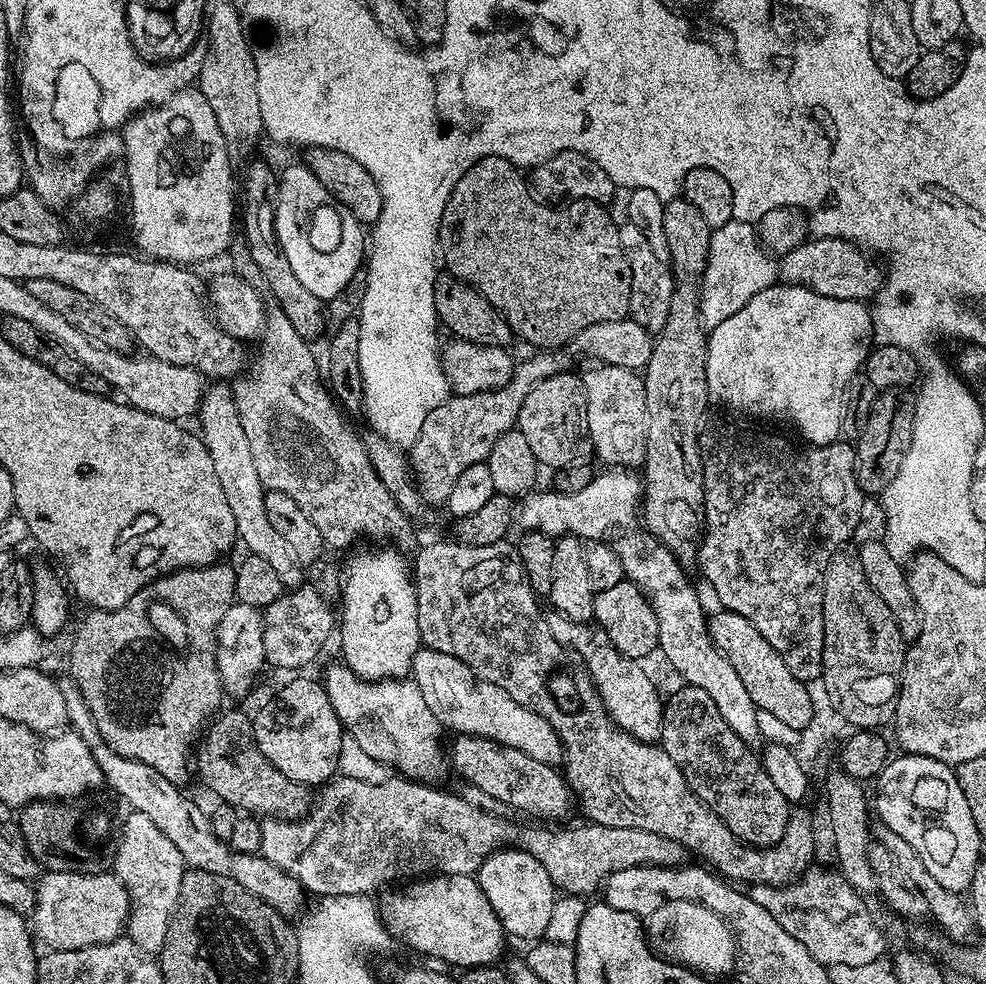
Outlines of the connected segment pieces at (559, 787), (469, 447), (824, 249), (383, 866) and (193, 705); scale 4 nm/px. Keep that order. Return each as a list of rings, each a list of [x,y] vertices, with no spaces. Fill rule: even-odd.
[[[457,735],[455,739],[452,749],[449,747],[446,752],[451,771],[456,771],[465,780],[465,785],[490,794],[497,805],[505,804],[508,808],[517,808],[528,815],[525,817],[535,818],[540,822],[564,822],[572,808],[574,812],[574,797],[568,789],[568,781],[553,765],[538,762],[538,758],[522,754],[522,750],[514,750],[481,736]]]
[[[552,350],[532,354],[529,360],[515,365],[510,382],[493,392],[479,392],[465,396],[449,395],[442,406],[434,406],[422,422],[422,430],[410,449],[410,467],[416,489],[425,505],[447,505],[450,498],[450,486],[454,481],[475,464],[485,463],[498,438],[517,427],[520,419],[520,407],[524,396],[538,382],[550,379],[565,367],[564,360]]]
[[[818,236],[804,241],[802,246],[790,250],[790,254],[779,257],[778,276],[785,284],[802,286],[814,290],[814,294],[822,294],[826,298],[842,298],[843,300],[871,301],[879,288],[882,287],[882,268],[875,264],[877,261],[871,255],[865,254],[850,240],[840,240],[829,236]]]
[[[337,775],[331,782],[323,785],[319,789],[318,795],[315,797],[314,803],[309,808],[306,815],[300,820],[274,820],[271,818],[265,819],[261,823],[261,846],[259,855],[265,856],[268,861],[274,866],[278,866],[286,874],[290,874],[300,883],[301,888],[305,893],[316,895],[316,898],[326,896],[368,896],[372,894],[375,888],[383,889],[385,887],[384,880],[396,880],[392,882],[411,882],[417,878],[427,878],[433,874],[449,876],[450,874],[466,874],[473,875],[480,869],[480,861],[485,860],[492,852],[498,852],[501,848],[514,847],[520,848],[526,854],[530,854],[534,858],[538,858],[538,862],[542,862],[542,866],[546,866],[546,874],[550,874],[553,884],[561,893],[573,892],[574,895],[580,896],[583,892],[597,891],[598,885],[607,880],[613,872],[617,872],[622,868],[636,868],[639,864],[658,864],[661,866],[680,866],[685,863],[686,849],[678,842],[674,842],[665,836],[658,834],[650,834],[646,830],[638,830],[637,828],[607,828],[601,824],[593,824],[591,822],[583,822],[577,828],[564,828],[568,826],[560,826],[555,832],[555,827],[552,826],[537,826],[532,822],[524,822],[528,824],[515,824],[512,820],[507,820],[504,816],[495,816],[495,811],[485,810],[478,806],[470,806],[470,802],[464,800],[463,795],[456,794],[454,796],[450,792],[442,792],[438,786],[433,786],[428,782],[417,782],[407,778],[389,778],[382,782],[358,782],[358,778],[346,778],[345,776]]]
[[[228,562],[168,572],[142,586],[142,590],[138,590],[126,606],[89,611],[68,652],[68,668],[72,671],[70,680],[81,692],[106,746],[110,746],[110,750],[119,756],[158,770],[158,774],[172,784],[187,785],[192,743],[199,738],[200,731],[202,736],[204,723],[221,711],[216,631],[218,622],[222,622],[222,614],[226,614],[236,600],[235,581],[235,567],[231,563],[228,565]]]

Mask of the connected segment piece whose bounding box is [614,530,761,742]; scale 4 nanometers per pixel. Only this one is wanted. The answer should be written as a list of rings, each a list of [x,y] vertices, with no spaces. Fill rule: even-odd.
[[[644,530],[636,531],[621,531],[615,537],[617,540],[614,540],[614,547],[618,562],[622,562],[624,579],[642,590],[654,610],[654,618],[658,618],[659,651],[664,652],[669,666],[681,676],[684,684],[693,684],[698,686],[698,690],[706,690],[706,694],[710,694],[714,706],[718,706],[718,714],[726,718],[726,726],[730,726],[738,738],[752,742],[760,730],[758,709],[751,701],[749,691],[742,684],[737,671],[713,644],[708,632],[706,611],[700,605],[700,596],[695,586],[684,573],[687,571],[676,559],[676,555],[655,536]]]

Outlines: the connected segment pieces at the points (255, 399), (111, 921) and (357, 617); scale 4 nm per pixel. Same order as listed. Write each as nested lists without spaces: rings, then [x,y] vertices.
[[[272,306],[267,309],[264,317],[264,330],[258,337],[259,344],[260,353],[253,360],[251,357],[246,371],[231,385],[231,390],[232,397],[236,400],[236,409],[238,410],[238,418],[242,422],[242,430],[246,430],[246,442],[250,442],[250,458],[254,458],[254,470],[258,470],[258,478],[264,484],[265,489],[269,492],[281,492],[294,498],[294,502],[298,502],[298,506],[306,514],[306,518],[310,518],[310,522],[314,522],[314,526],[318,526],[318,534],[322,534],[325,545],[329,549],[344,548],[347,544],[354,543],[359,536],[406,535],[408,524],[410,524],[409,517],[404,515],[398,502],[390,494],[390,490],[386,490],[386,486],[382,486],[375,470],[370,466],[370,458],[364,449],[363,439],[358,435],[358,432],[356,436],[355,430],[344,421],[345,413],[334,399],[331,391],[325,385],[324,388],[320,385],[320,372],[316,369],[315,354],[308,349],[311,348],[309,341],[302,339],[298,330],[294,330],[294,326],[290,326],[290,318],[286,318],[286,314],[282,314],[280,308]]]
[[[105,870],[103,872],[49,872],[45,871],[43,875],[35,881],[36,887],[36,905],[32,908],[32,916],[30,915],[30,928],[34,933],[35,939],[40,940],[48,950],[82,950],[86,946],[98,946],[105,944],[111,940],[116,940],[125,931],[128,923],[128,895],[122,886],[122,882],[117,878],[115,871]]]
[[[364,552],[348,564],[348,573],[342,576],[344,605],[338,608],[338,640],[343,663],[363,680],[398,680],[412,671],[414,654],[421,648],[418,634],[418,606],[416,585],[410,568],[396,552]]]

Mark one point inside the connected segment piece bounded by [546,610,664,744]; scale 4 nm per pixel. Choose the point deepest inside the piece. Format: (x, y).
(632, 703)

